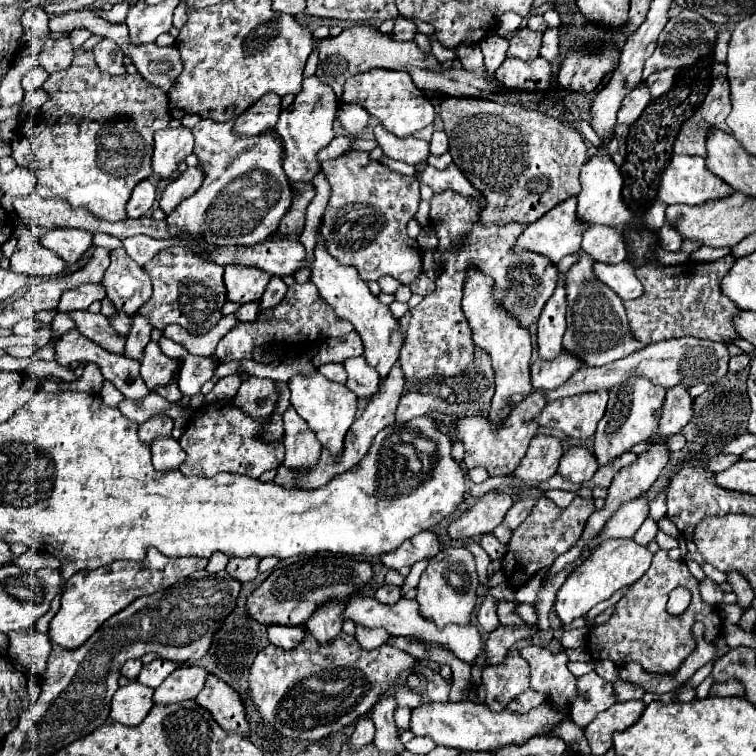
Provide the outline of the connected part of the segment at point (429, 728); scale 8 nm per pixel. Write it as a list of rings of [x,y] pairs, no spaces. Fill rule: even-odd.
[[[462,700],[444,704],[422,704],[418,708],[412,708],[410,730],[414,736],[430,736],[436,744],[452,746],[458,750],[498,750],[506,744],[524,744],[534,736],[548,734],[554,724],[568,716],[570,712],[562,712],[550,702],[542,704],[542,708],[534,708],[534,712],[528,712],[526,716],[518,716],[510,710],[492,712],[484,704]]]

